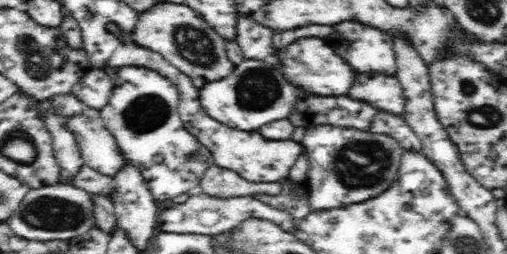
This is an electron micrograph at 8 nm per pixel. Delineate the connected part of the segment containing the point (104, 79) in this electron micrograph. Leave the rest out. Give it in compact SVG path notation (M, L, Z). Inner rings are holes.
M91 69L86 72L80 82L76 82L70 90L71 95L78 98L90 108L100 110L107 106L112 97L114 81L106 75L104 69Z

